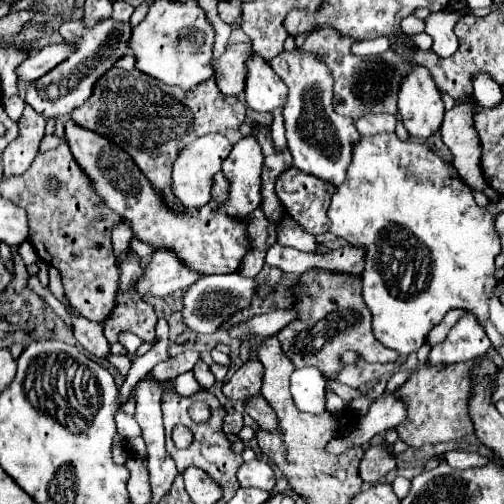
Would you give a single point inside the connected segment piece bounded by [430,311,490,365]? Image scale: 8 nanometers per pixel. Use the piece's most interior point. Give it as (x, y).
(466, 340)

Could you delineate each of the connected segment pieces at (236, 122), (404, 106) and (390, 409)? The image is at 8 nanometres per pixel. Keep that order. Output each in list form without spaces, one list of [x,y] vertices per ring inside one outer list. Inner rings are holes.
[[[112,67],[96,83],[92,97],[72,111],[72,119],[120,145],[142,169],[152,187],[164,193],[164,201],[168,201],[172,209],[184,209],[184,205],[172,197],[172,161],[176,161],[186,145],[206,133],[220,133],[228,137],[230,143],[238,143],[242,139],[238,129],[244,123],[244,105],[238,97],[224,97],[212,79],[192,91],[182,91],[180,87],[170,87],[138,69],[124,71]]]
[[[414,67],[400,85],[398,113],[412,137],[430,139],[442,125],[444,103],[428,69]]]
[[[396,391],[382,393],[378,399],[374,399],[368,413],[350,431],[350,437],[332,441],[330,451],[342,453],[352,443],[366,447],[374,435],[380,435],[392,427],[398,427],[406,419],[406,409],[408,409],[408,403],[404,399],[396,399]]]

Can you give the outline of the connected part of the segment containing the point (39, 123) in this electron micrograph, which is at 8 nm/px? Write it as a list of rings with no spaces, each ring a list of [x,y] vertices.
[[[26,105],[18,123],[20,133],[4,151],[4,175],[20,175],[32,165],[44,137],[44,125],[46,119]]]

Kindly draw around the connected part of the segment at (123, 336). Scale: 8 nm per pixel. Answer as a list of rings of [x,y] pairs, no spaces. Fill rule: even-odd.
[[[129,331],[121,332],[118,336],[118,341],[126,347],[126,350],[130,354],[136,353],[138,347],[143,343],[143,340],[140,339],[137,335],[130,333]]]

